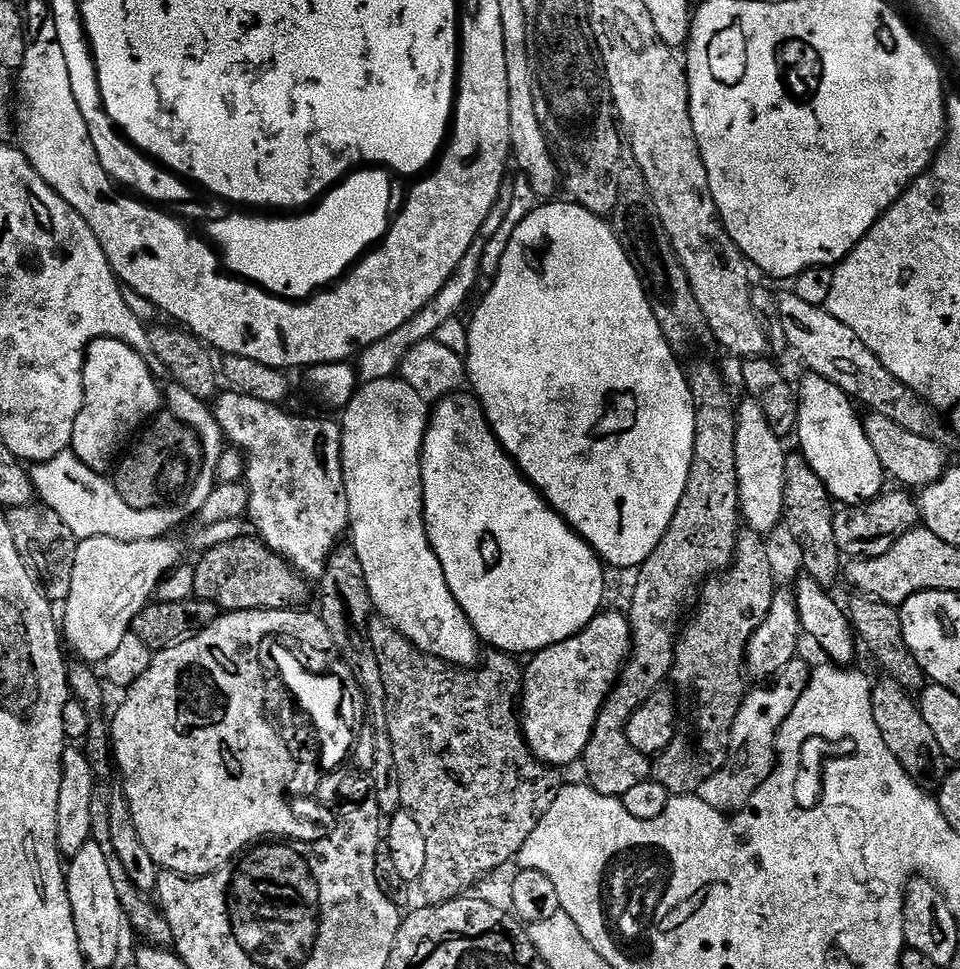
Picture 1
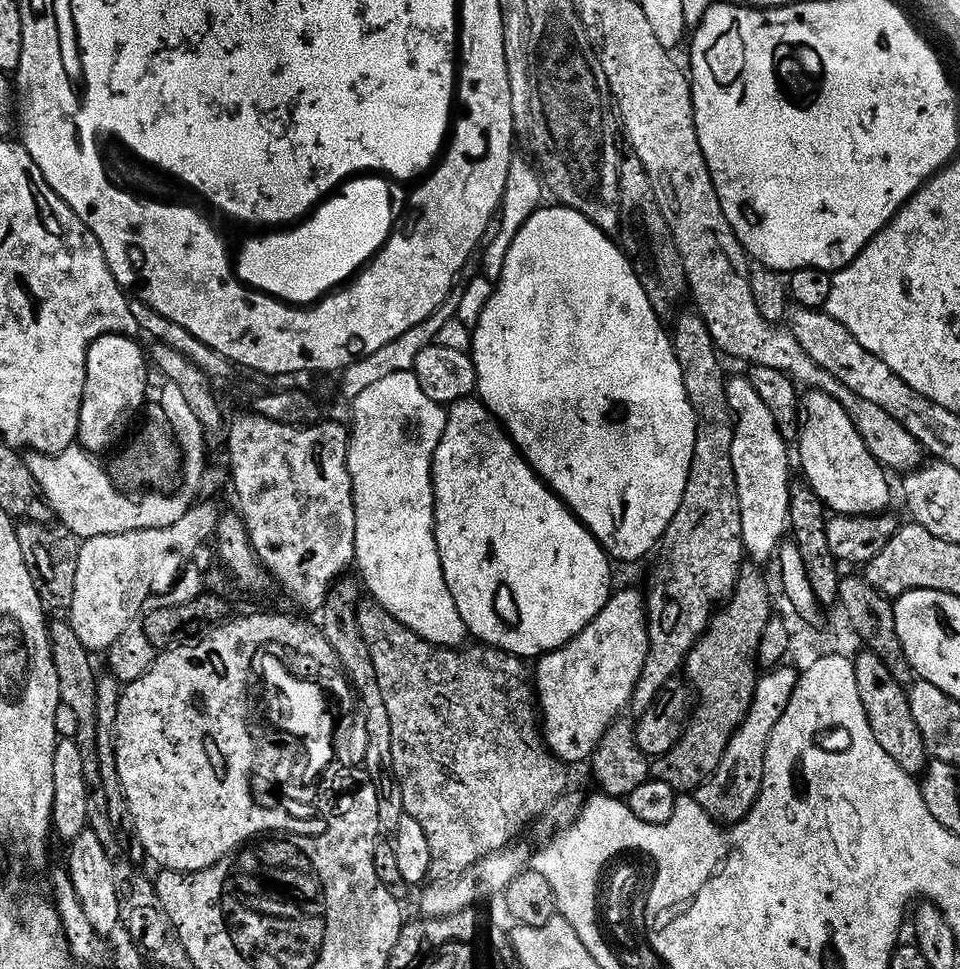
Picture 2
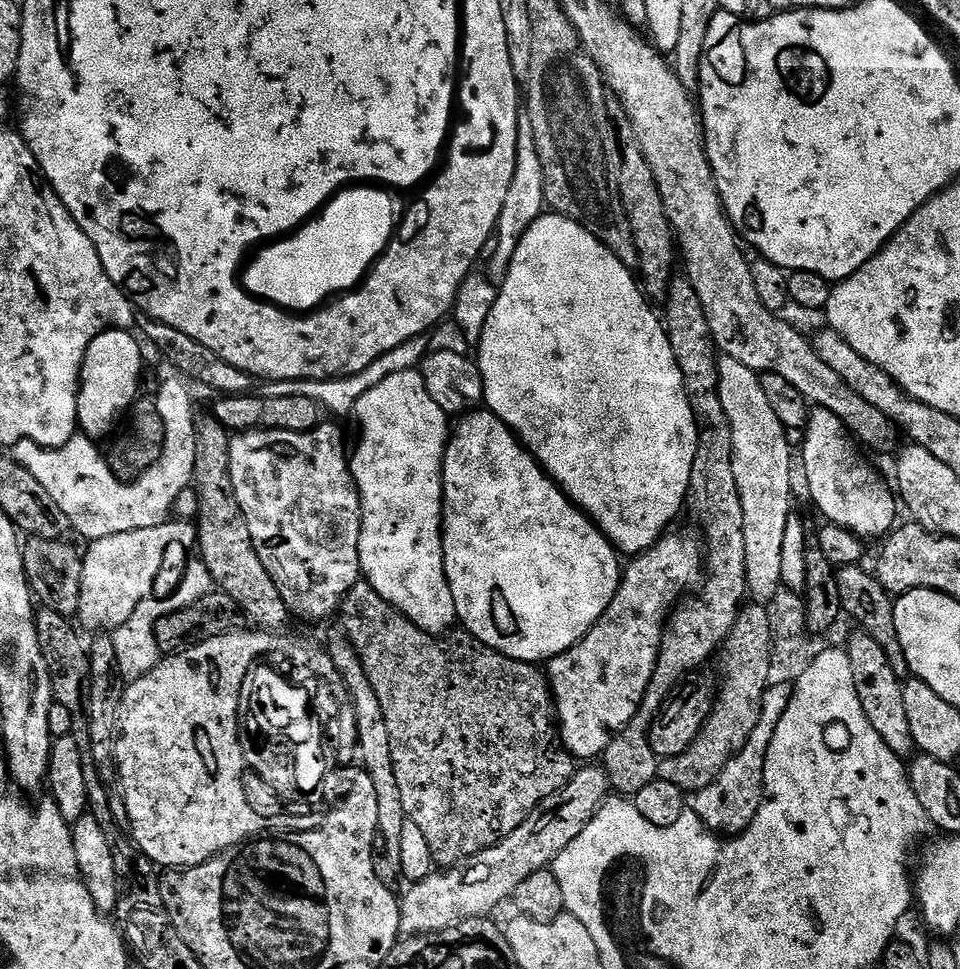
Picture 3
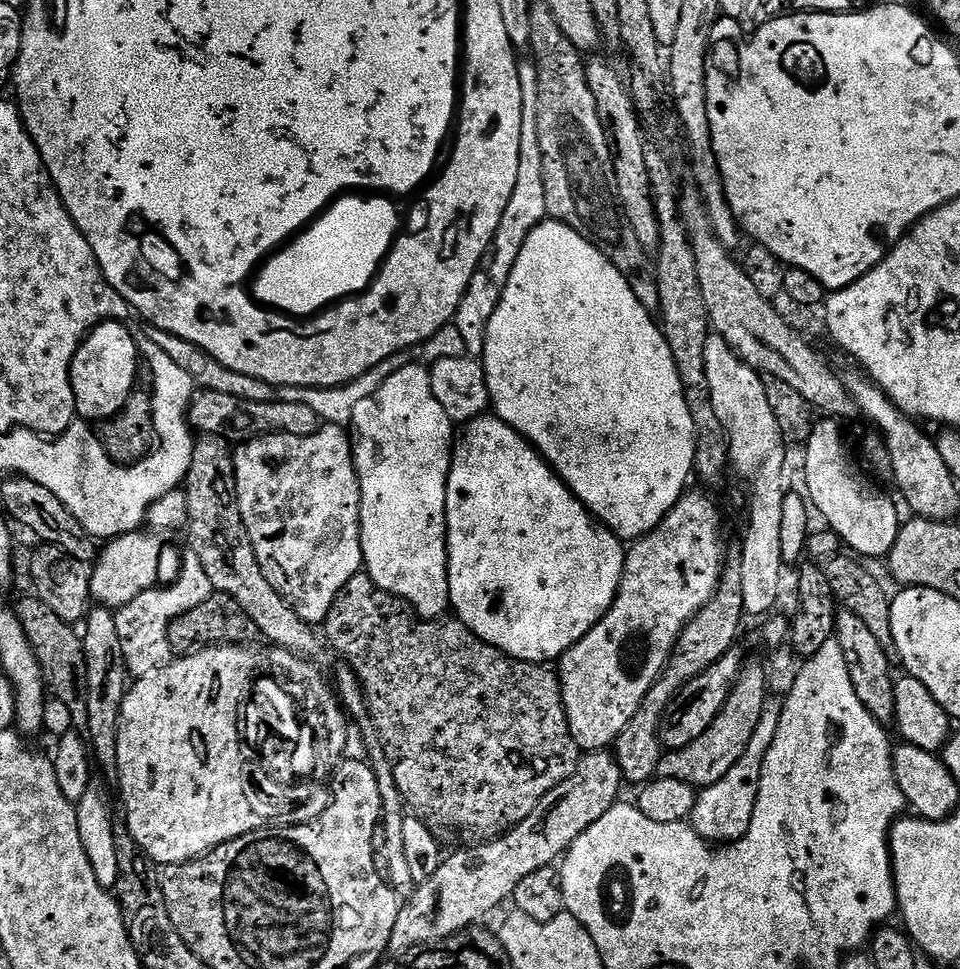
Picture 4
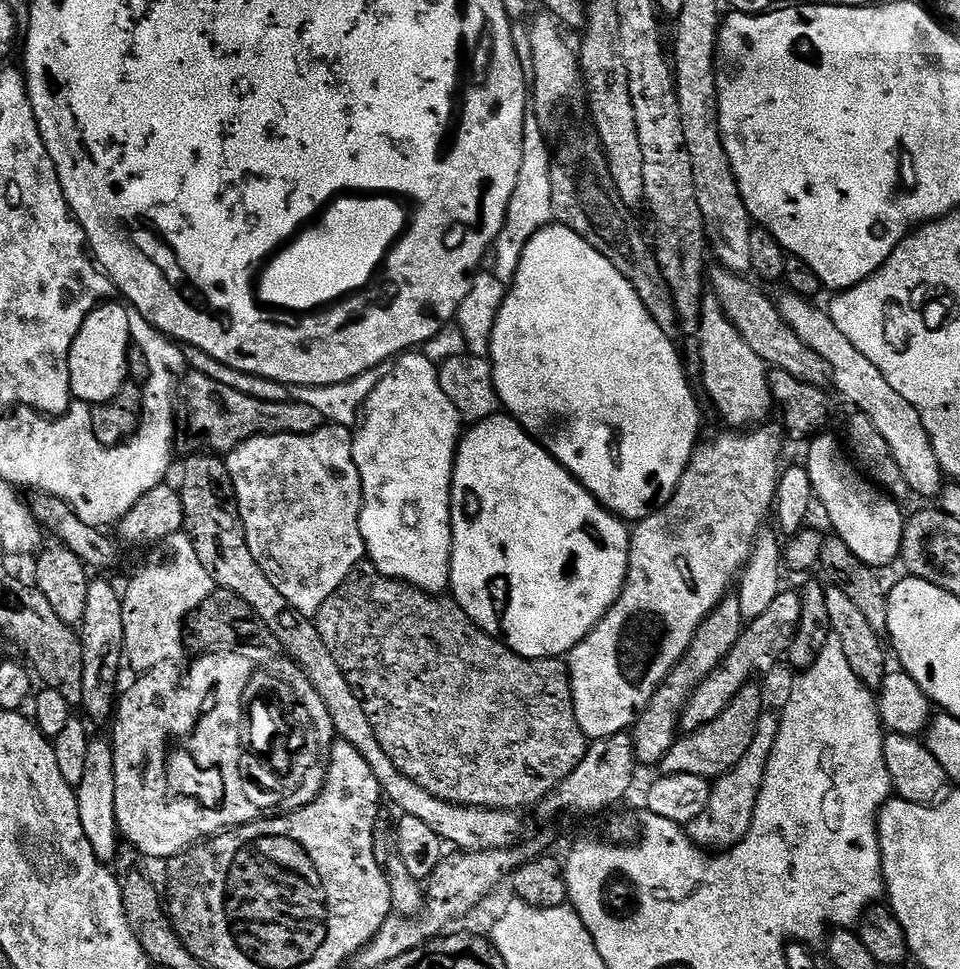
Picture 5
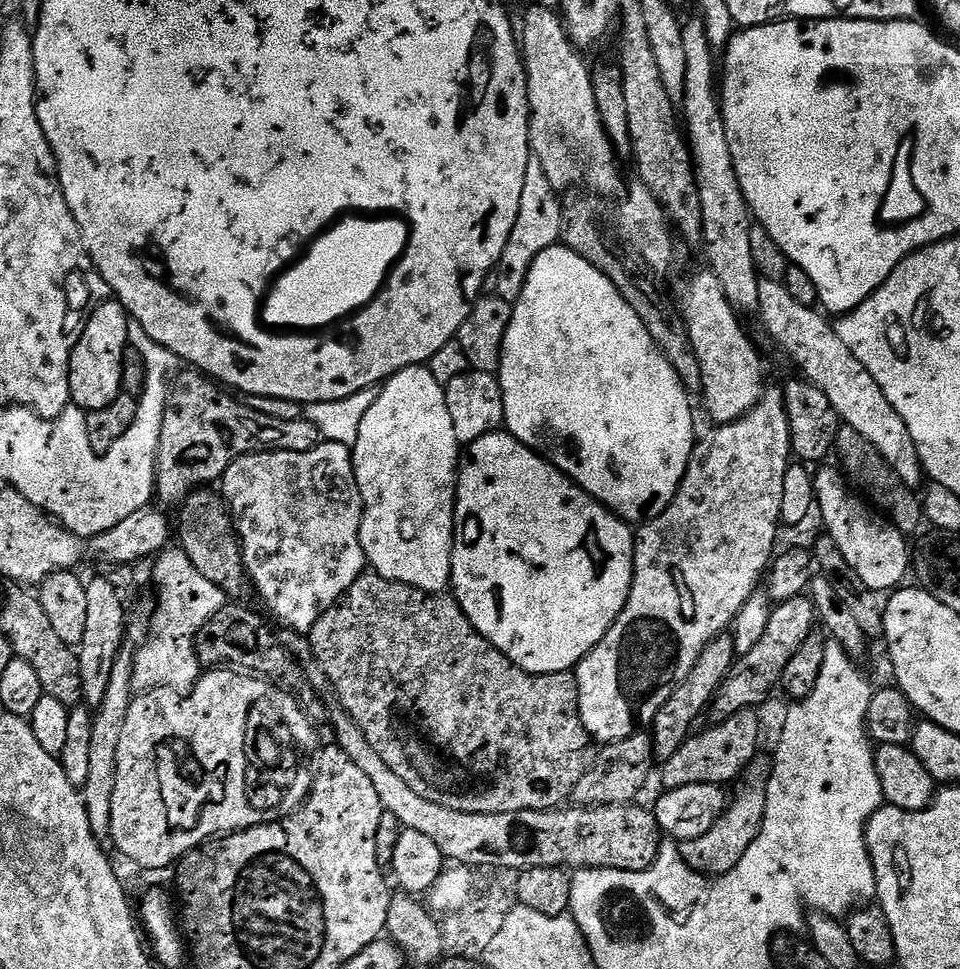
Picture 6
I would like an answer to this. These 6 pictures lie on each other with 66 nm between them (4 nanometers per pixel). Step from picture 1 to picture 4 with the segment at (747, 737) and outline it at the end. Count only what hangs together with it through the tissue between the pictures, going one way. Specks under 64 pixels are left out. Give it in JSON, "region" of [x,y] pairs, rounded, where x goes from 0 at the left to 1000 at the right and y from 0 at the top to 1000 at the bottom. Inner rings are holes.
{"region":[[[802,720],[796,727],[794,741],[790,741],[790,753],[785,753],[785,762],[781,762],[781,770],[777,770],[777,778],[748,803],[738,813],[726,816],[723,836],[719,843],[721,856],[733,867],[746,873],[764,871],[781,857],[781,844],[785,840],[785,832],[790,828],[790,815],[794,807],[794,791],[798,786],[798,774],[806,766],[806,757],[810,753],[813,733],[811,721]]]}

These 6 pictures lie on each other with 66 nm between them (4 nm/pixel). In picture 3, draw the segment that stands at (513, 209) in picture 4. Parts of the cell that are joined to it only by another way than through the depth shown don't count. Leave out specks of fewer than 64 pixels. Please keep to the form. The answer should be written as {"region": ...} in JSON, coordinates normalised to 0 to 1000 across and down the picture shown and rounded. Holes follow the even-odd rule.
{"region":[[[544,111],[540,118],[540,151],[538,152],[536,165],[534,187],[531,188],[530,199],[527,200],[526,212],[523,213],[523,220],[520,221],[520,229],[515,241],[516,260],[504,275],[505,284],[518,296],[526,291],[540,250],[547,244],[551,233],[561,223],[566,222],[569,213],[567,208],[567,172],[564,169],[564,164],[560,163],[559,149],[556,147],[556,132],[553,129],[552,118],[548,111]]]}

